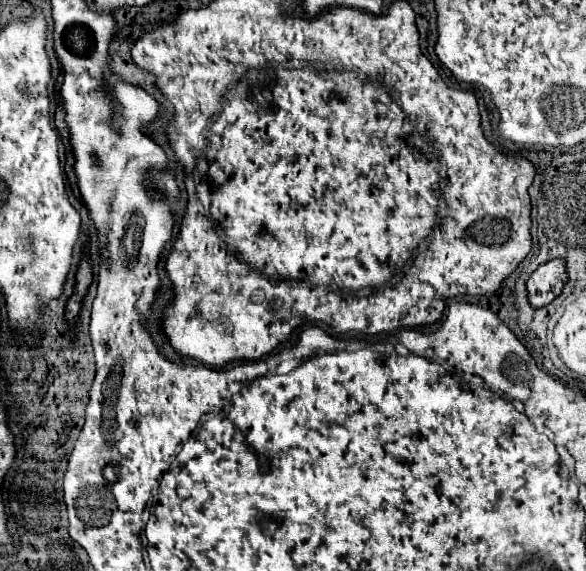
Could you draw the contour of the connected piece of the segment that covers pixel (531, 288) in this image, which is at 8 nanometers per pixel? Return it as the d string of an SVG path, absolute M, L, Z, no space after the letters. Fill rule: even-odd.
M554 259L540 265L526 281L530 305L544 307L552 303L562 293L566 281L568 281L568 273L566 273L564 259Z

